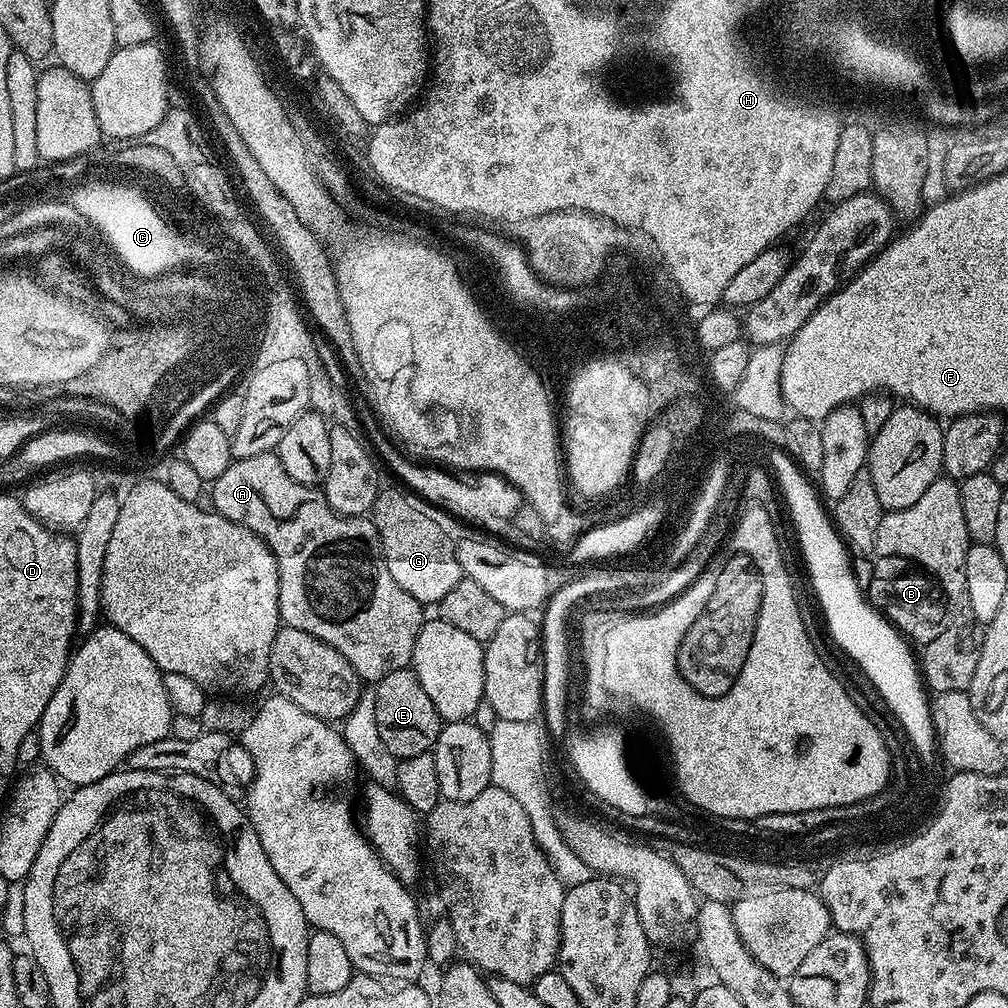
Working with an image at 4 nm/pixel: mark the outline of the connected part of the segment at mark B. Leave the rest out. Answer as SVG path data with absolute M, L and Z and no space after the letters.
M874 552L871 557L872 577L866 584L866 599L881 616L884 616L896 627L897 632L903 634L909 641L923 646L930 643L942 630L946 630L957 619L956 608L960 608L962 601L957 596L948 593L944 588L944 580L924 564L924 560L916 560L916 556L908 556L908 552Z

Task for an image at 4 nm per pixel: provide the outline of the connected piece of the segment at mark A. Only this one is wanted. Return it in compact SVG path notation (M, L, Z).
M270 451L266 454L254 454L254 458L233 460L230 466L226 466L226 470L222 470L222 474L218 479L211 481L210 496L211 492L211 507L215 511L219 512L221 516L230 518L230 522L238 522L242 526L246 526L246 530L258 534L258 538L262 538L262 542L266 542L266 546L274 554L274 558L278 562L280 618L287 627L294 630L306 630L306 634L326 642L326 646L334 646L334 650L338 650L338 654L342 654L342 658L346 658L346 662L350 662L350 666L354 666L354 670L360 676L361 681L364 682L381 680L386 678L386 674L394 674L394 670L402 670L411 665L414 642L418 642L418 634L426 623L426 615L424 616L426 608L425 605L418 603L414 598L410 598L410 594L406 594L406 590L402 590L402 586L398 586L398 582L394 582L394 577L390 575L390 570L386 570L384 551L380 548L378 530L368 516L340 516L337 514L326 502L324 493L319 487L294 482L294 478L290 478L290 474L286 474L286 466L282 466L282 462L276 457L275 451Z

